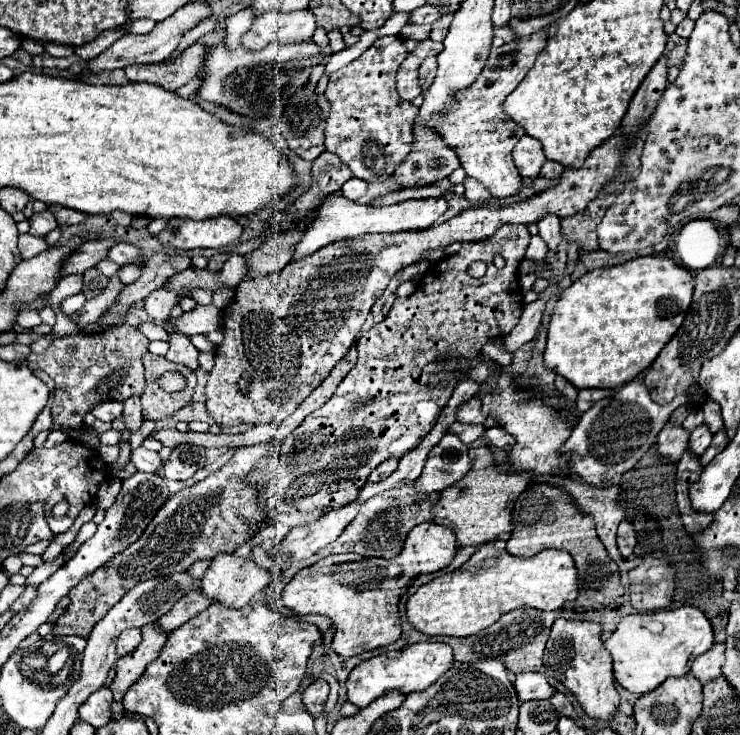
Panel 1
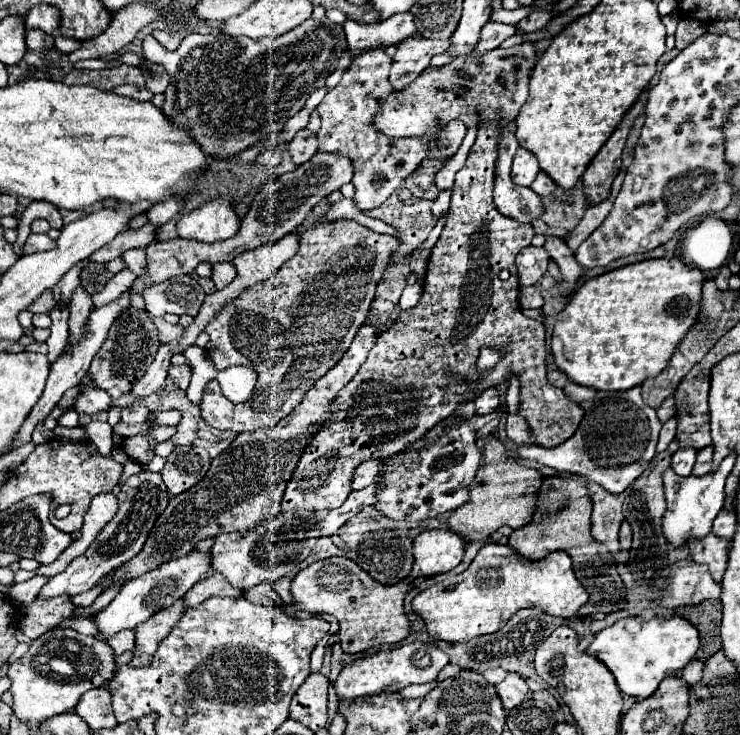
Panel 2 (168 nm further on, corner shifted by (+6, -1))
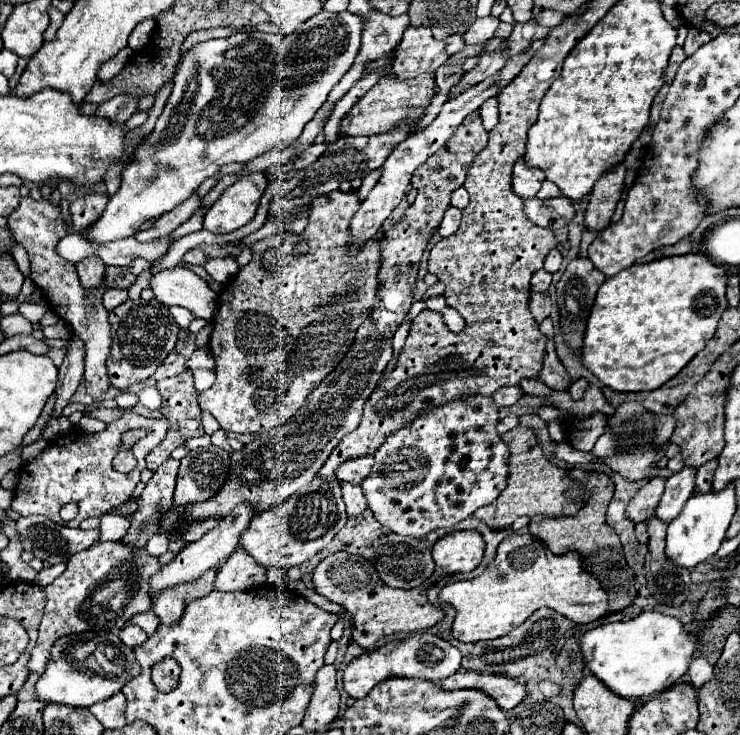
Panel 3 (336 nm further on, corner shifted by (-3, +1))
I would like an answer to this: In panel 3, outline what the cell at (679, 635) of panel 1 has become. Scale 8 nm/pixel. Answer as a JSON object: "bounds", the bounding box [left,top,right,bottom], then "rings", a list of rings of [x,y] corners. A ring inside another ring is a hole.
{"bounds":[581,613,699,697],"rings":[[[641,613],[639,617],[631,621],[621,621],[621,623],[607,623],[597,629],[587,631],[581,637],[581,649],[583,649],[583,659],[589,671],[601,679],[611,691],[615,691],[621,697],[641,697],[641,695],[653,695],[659,691],[665,691],[673,683],[677,683],[679,677],[683,677],[693,661],[693,651],[697,647],[699,639],[685,631],[683,623],[675,617],[663,615],[663,613]]]}

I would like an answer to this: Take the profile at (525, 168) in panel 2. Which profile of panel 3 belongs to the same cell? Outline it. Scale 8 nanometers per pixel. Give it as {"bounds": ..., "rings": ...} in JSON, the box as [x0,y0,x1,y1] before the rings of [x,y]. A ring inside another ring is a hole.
{"bounds":[513,157,545,197],"rings":[[[523,157],[515,163],[515,171],[513,171],[513,191],[519,197],[535,197],[543,181],[545,181],[543,171],[539,171],[535,167],[527,167],[527,161]]]}

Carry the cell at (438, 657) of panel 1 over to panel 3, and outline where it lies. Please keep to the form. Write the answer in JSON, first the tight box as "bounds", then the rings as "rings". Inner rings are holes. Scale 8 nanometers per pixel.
{"bounds":[343,633,461,699],"rings":[[[413,633],[405,641],[389,641],[387,645],[375,649],[373,653],[365,653],[361,657],[355,657],[343,675],[343,687],[353,699],[363,699],[379,681],[389,677],[409,677],[409,679],[425,679],[425,681],[441,681],[453,673],[457,673],[461,667],[461,653],[457,647],[447,643],[445,639],[439,639],[431,633]]]}

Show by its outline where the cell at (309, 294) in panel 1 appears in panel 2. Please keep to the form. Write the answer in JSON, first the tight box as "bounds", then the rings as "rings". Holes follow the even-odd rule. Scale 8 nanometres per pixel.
{"bounds":[200,199,400,431],"rings":[[[322,199],[312,211],[310,217],[298,227],[298,251],[290,257],[272,277],[260,281],[252,287],[246,287],[230,305],[224,305],[216,317],[206,325],[206,333],[210,335],[210,343],[206,345],[206,353],[212,359],[218,371],[224,371],[230,365],[246,365],[258,373],[258,383],[252,391],[252,397],[240,405],[230,403],[222,391],[218,381],[210,381],[204,387],[200,411],[202,419],[220,431],[254,431],[258,427],[274,427],[280,419],[284,419],[306,395],[306,391],[318,381],[318,377],[326,375],[348,351],[354,335],[360,325],[366,321],[370,311],[370,303],[374,301],[374,289],[382,279],[382,273],[390,265],[390,257],[394,249],[400,245],[396,237],[374,233],[368,227],[338,219],[324,221],[324,213],[330,209],[328,199]]]}

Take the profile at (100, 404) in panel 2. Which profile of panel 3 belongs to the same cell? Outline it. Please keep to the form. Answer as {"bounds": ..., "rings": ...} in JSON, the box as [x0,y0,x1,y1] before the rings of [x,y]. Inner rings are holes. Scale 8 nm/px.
{"bounds":[9,197,112,399],"rings":[[[31,197],[21,199],[21,205],[9,217],[9,229],[15,241],[19,241],[27,249],[31,259],[31,277],[35,285],[43,287],[51,311],[55,311],[61,319],[71,323],[73,333],[85,341],[85,349],[87,349],[85,375],[83,375],[85,393],[91,395],[93,399],[101,399],[111,385],[105,369],[105,359],[109,355],[109,347],[112,343],[111,326],[107,321],[107,309],[101,305],[101,295],[105,291],[105,285],[101,287],[101,291],[95,291],[91,297],[87,297],[79,283],[75,267],[55,253],[55,243],[67,235],[67,227],[59,215],[59,207],[53,205],[51,201],[45,201],[45,199],[35,201]]]}

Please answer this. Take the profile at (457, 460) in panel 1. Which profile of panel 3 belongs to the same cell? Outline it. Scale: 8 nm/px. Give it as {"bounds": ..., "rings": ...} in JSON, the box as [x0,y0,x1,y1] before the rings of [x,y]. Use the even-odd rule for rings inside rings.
{"bounds":[363,397,509,537],"rings":[[[471,397],[465,401],[453,401],[419,415],[413,423],[393,433],[375,453],[375,463],[369,477],[363,481],[363,493],[375,519],[399,535],[425,537],[439,527],[451,527],[473,515],[475,509],[493,503],[507,479],[509,449],[501,441],[495,425],[499,421],[499,409],[491,397]]]}

